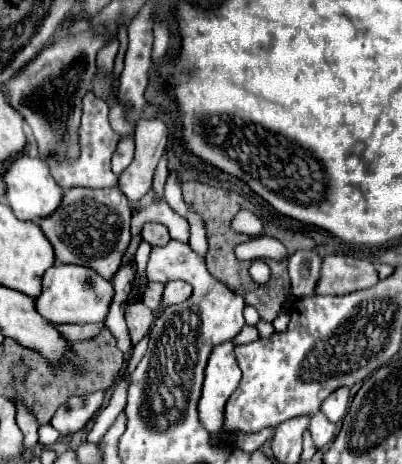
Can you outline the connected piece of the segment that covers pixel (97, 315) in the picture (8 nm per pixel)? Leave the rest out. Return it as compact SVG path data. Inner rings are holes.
M54 264L52 268L48 268L48 272L44 272L42 294L34 300L36 300L36 310L40 310L40 316L44 316L52 324L74 324L74 322L102 324L108 314L112 296L114 296L112 282L98 276L92 268L76 264Z

